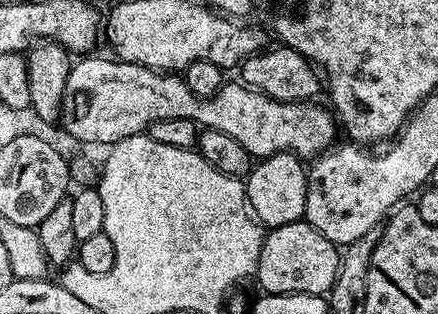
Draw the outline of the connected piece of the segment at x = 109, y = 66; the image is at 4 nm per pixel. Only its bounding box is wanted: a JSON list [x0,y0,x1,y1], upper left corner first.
[59,57,339,161]

